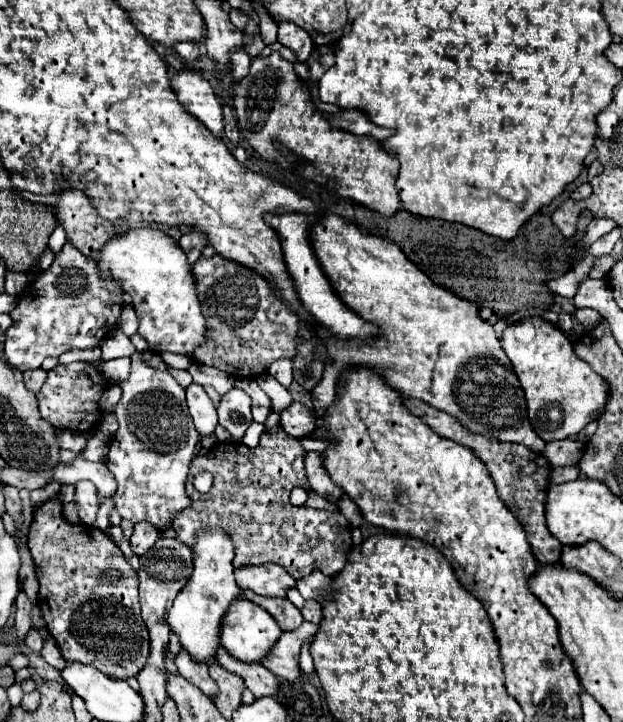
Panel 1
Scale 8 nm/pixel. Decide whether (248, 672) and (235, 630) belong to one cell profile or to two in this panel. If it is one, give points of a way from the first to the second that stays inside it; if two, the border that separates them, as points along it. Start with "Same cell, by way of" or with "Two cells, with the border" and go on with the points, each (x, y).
Two cells, with the border (220, 646), (223, 646), (224, 650), (227, 650), (228, 654), (232, 655), (232, 658), (240, 659), (240, 662), (260, 662)

